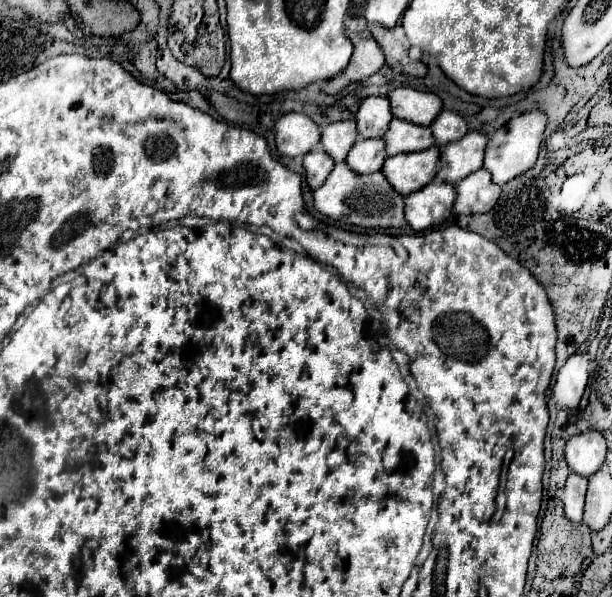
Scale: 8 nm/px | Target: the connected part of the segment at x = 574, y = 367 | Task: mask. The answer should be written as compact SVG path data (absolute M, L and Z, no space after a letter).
M572 354L566 364L562 366L562 370L558 372L556 384L552 388L552 396L558 402L558 408L564 410L572 410L578 406L586 382L590 376L590 360L584 354Z

